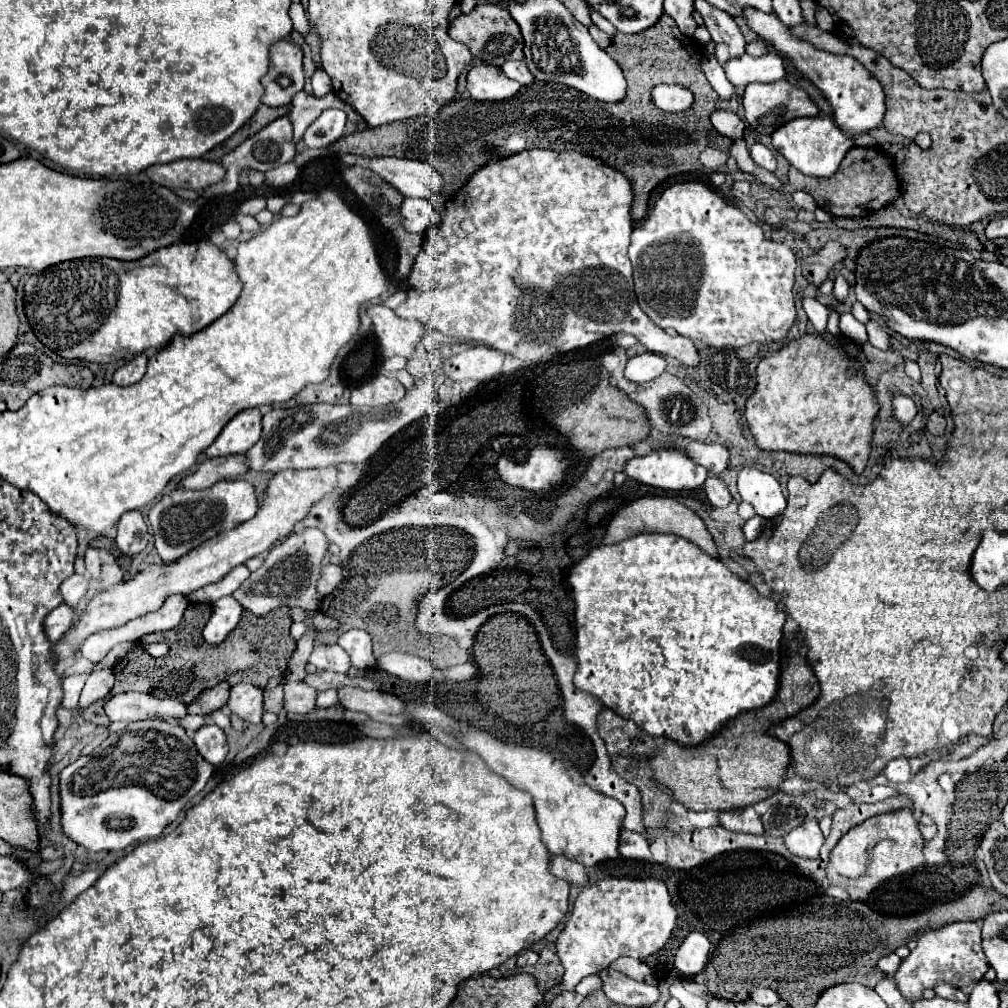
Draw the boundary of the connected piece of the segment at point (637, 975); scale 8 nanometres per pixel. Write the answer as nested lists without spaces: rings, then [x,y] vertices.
[[[628,956],[614,960],[614,962],[610,964],[610,968],[620,970],[622,974],[626,974],[626,976],[630,976],[630,978],[634,978],[634,980],[640,980],[640,982],[652,972],[646,962],[636,960],[636,958],[628,958]]]

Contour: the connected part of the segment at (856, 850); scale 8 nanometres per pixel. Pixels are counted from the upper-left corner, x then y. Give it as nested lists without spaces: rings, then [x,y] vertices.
[[[900,808],[864,820],[854,826],[830,852],[830,864],[826,868],[830,884],[842,886],[852,900],[866,900],[870,892],[884,880],[924,866],[922,854],[924,838],[918,828],[918,818],[910,808]]]

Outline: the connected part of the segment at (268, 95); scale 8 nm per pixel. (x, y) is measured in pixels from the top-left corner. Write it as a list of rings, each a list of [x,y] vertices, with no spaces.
[[[288,40],[276,42],[270,50],[272,50],[270,70],[262,78],[264,84],[262,104],[266,106],[290,104],[294,94],[304,88],[302,50]]]

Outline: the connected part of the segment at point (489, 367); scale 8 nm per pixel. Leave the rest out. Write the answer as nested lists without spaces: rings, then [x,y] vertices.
[[[474,346],[448,358],[442,370],[452,380],[458,380],[458,382],[476,380],[480,384],[486,384],[502,374],[504,358],[506,358],[504,352],[498,352],[488,346]]]

